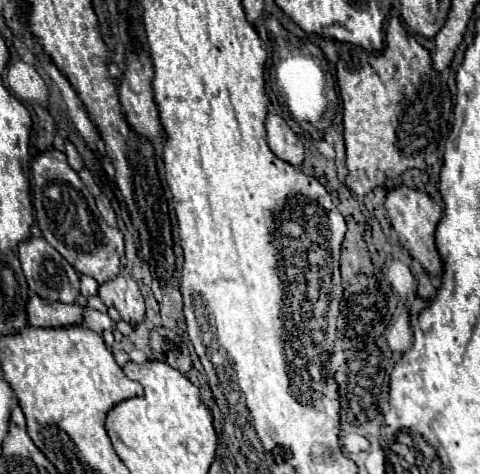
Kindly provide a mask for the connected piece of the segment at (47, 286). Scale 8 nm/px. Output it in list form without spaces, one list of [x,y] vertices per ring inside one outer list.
[[[45,238],[27,240],[19,244],[19,262],[23,268],[23,274],[27,278],[29,290],[37,296],[51,300],[51,302],[65,302],[71,304],[79,296],[79,274],[73,270],[73,266],[53,248]]]

